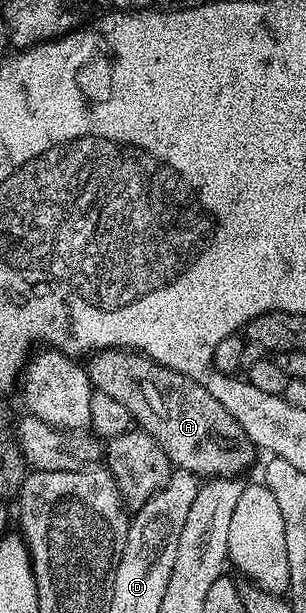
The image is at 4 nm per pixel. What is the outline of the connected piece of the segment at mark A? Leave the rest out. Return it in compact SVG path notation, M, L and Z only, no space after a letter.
M103 349L94 352L88 358L89 383L96 392L103 395L111 395L123 407L127 407L130 418L138 426L144 428L146 433L152 435L155 443L163 447L163 455L173 466L186 469L189 473L196 473L198 478L234 477L240 478L244 469L253 461L255 446L251 439L239 427L236 419L219 403L219 399L211 397L211 391L207 391L205 385L201 385L195 379L183 375L179 371L171 371L165 365L153 361L144 353L131 349Z

